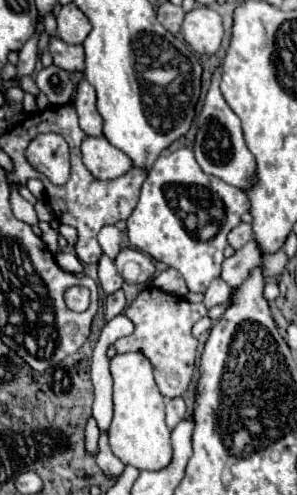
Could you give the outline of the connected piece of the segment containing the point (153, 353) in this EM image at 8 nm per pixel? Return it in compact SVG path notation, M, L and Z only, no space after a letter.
M146 287L125 310L125 315L136 323L134 332L132 335L122 337L116 343L112 343L106 351L106 355L108 355L108 359L112 359L122 353L140 351L152 363L154 379L156 379L160 393L166 399L178 397L188 389L188 385L192 381L192 373L194 373L198 341L190 335L190 329L198 319L202 319L206 315L206 311L208 309L202 303L188 303L184 297L168 295L156 287Z

